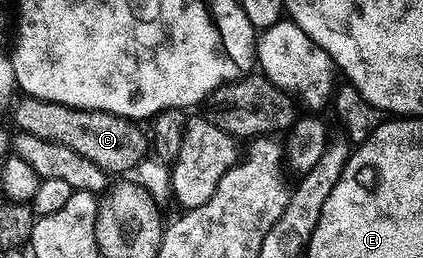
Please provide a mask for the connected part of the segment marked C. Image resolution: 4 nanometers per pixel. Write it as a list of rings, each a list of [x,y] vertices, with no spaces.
[[[21,98],[16,107],[16,127],[26,133],[34,133],[34,137],[42,137],[42,141],[54,141],[58,145],[70,145],[74,153],[82,153],[82,157],[94,161],[104,171],[131,172],[144,161],[150,151],[150,139],[139,122],[115,115],[109,111],[91,111],[81,107],[67,107],[49,99]]]

